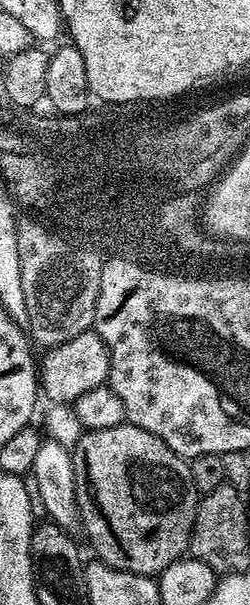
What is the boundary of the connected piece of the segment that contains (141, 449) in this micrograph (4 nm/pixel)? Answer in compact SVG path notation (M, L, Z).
M127 421L120 423L114 429L85 430L81 438L75 443L75 446L71 448L71 453L72 464L74 465L76 500L78 501L78 513L80 514L79 526L81 528L84 527L84 535L88 538L89 545L96 550L95 558L99 562L126 573L156 577L167 566L181 558L188 551L188 542L192 536L192 526L194 525L196 504L198 502L198 492L192 480L192 468L189 460L185 459L183 455L174 453L174 449L170 449L161 439L154 437L154 433L150 433L141 427L134 427Z

